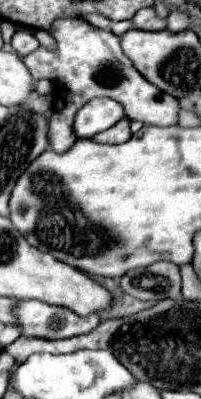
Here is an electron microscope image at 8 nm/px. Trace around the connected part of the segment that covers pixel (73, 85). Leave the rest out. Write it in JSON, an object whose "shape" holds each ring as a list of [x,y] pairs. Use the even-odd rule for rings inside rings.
{"shape":[[[62,18],[56,20],[50,34],[58,42],[58,50],[46,50],[38,48],[38,52],[32,52],[24,58],[24,64],[28,66],[34,80],[48,78],[54,82],[56,94],[54,94],[54,108],[50,114],[50,148],[54,152],[64,152],[76,142],[72,122],[76,112],[90,102],[96,96],[108,96],[114,98],[124,106],[124,112],[130,120],[140,120],[144,124],[154,126],[174,126],[178,124],[178,112],[180,104],[174,96],[154,88],[140,72],[134,72],[134,66],[130,60],[126,60],[120,38],[112,34],[110,30],[98,30],[83,18]]]}

